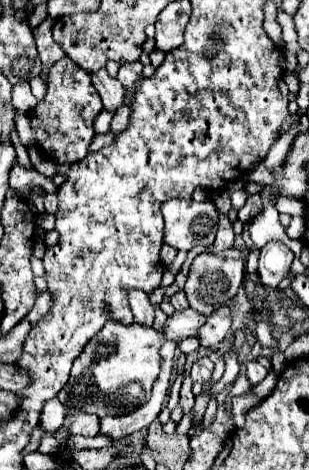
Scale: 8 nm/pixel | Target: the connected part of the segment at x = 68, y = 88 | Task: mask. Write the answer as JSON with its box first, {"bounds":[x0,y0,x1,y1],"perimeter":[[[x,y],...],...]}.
{"bounds":[29,56,103,164],"perimeter":[[[65,56],[51,66],[47,94],[31,112],[29,120],[35,130],[39,148],[43,148],[57,164],[71,164],[83,160],[89,154],[89,144],[93,142],[93,120],[103,110],[103,102],[95,92],[91,74]]]}

